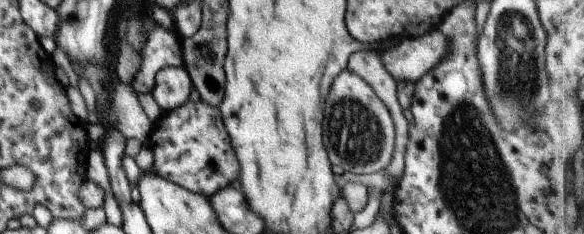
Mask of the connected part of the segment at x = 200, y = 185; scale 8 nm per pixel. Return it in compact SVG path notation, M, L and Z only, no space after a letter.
M188 100L183 105L164 112L153 124L143 145L152 151L152 171L159 177L180 185L191 193L203 195L208 200L233 179L237 179L239 173L235 153L231 151L231 145L227 143L227 133L223 131L223 117L219 106L203 101Z

